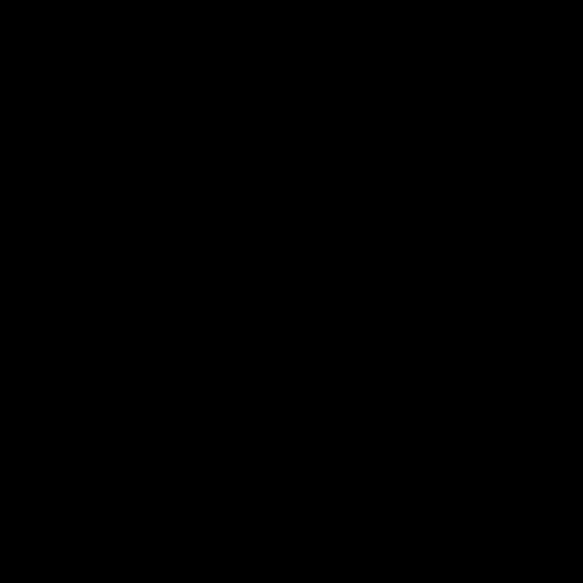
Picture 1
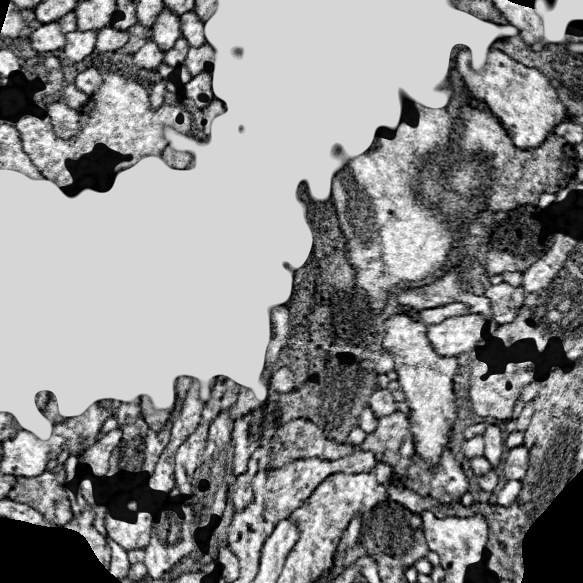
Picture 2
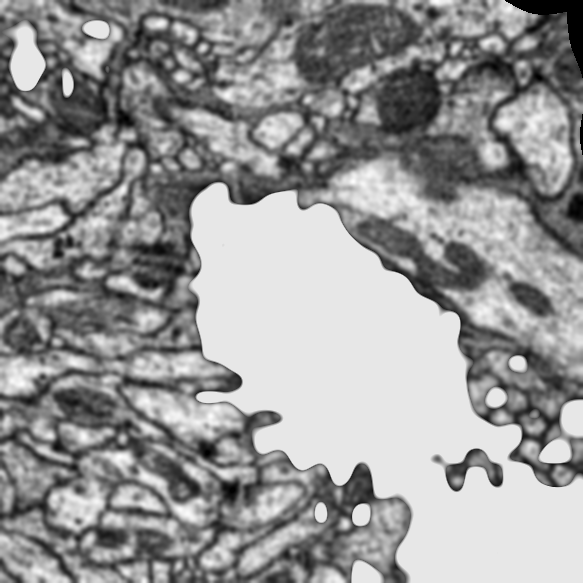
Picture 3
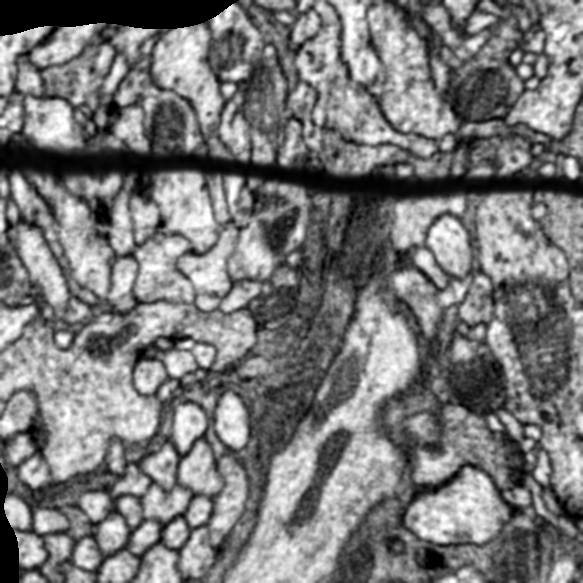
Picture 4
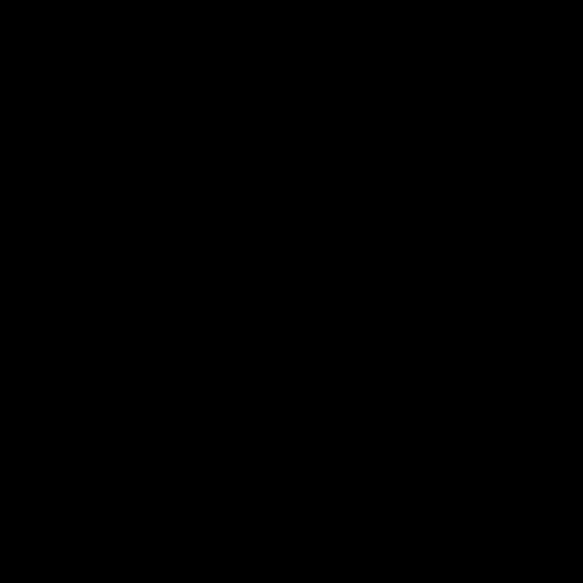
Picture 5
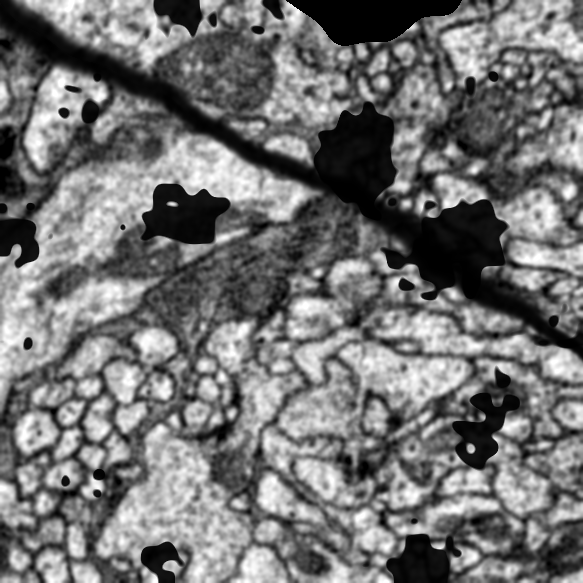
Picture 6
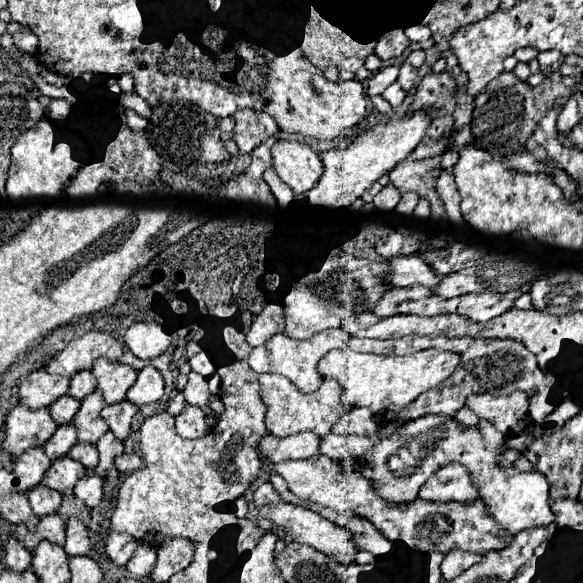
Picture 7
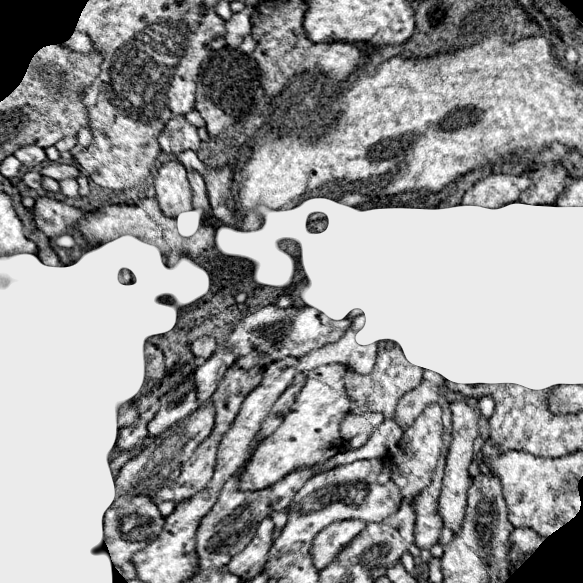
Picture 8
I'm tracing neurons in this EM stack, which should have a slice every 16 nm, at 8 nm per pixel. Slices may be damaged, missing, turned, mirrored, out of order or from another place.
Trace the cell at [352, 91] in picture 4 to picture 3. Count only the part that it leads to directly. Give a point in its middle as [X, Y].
[90, 235]

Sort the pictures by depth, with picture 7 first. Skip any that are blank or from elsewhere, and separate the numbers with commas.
7, 4, 2, 8, 3, 6

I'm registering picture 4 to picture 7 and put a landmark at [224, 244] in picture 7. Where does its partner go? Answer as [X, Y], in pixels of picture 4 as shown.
[309, 343]

